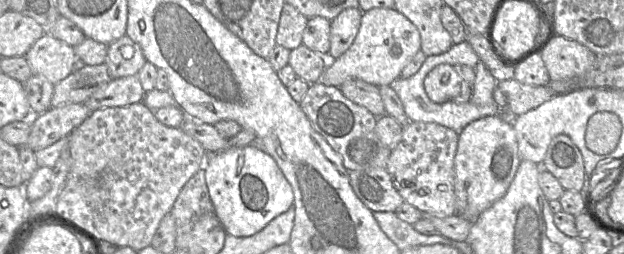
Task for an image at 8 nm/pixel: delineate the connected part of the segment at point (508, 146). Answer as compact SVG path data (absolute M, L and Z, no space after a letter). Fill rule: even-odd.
M493 115L468 124L459 135L454 159L456 215L474 222L482 212L506 194L520 162L517 137L510 120Z

